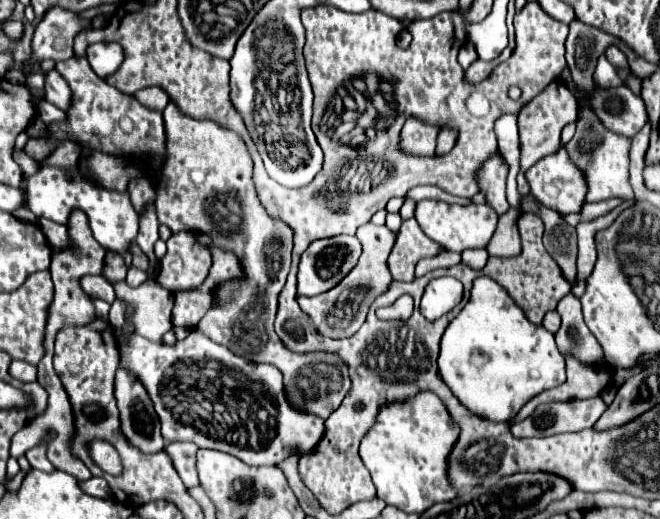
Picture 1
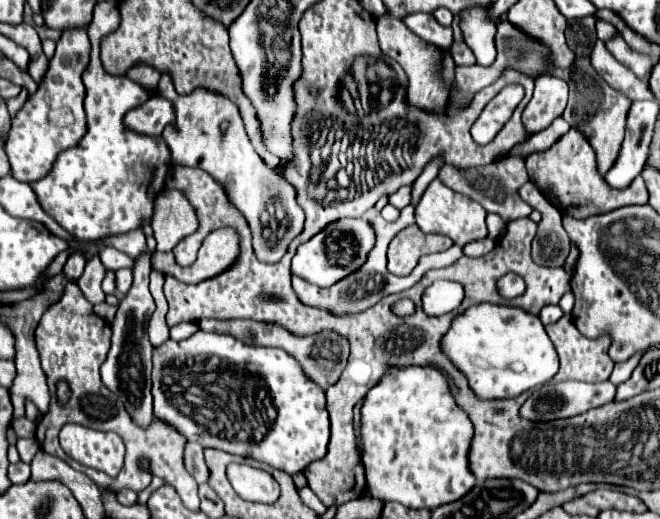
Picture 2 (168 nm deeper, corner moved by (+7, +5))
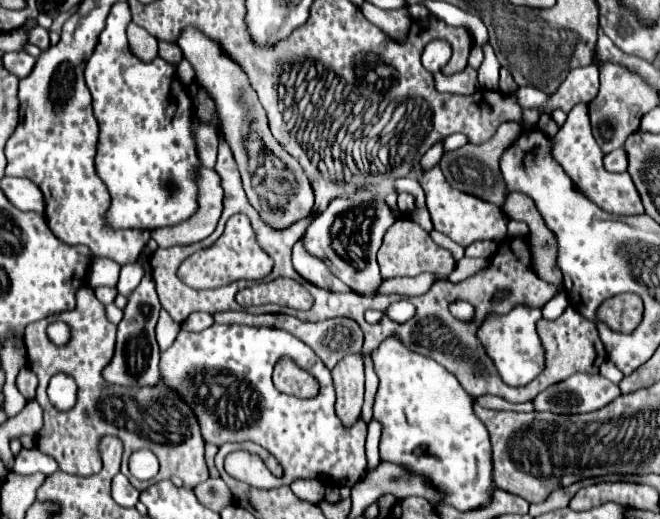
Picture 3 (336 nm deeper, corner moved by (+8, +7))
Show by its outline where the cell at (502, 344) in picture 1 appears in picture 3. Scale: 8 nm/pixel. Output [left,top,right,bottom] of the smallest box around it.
[476,305,544,387]

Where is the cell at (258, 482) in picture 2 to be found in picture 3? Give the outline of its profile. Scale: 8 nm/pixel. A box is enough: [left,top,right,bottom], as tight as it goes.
[160,323,366,489]

